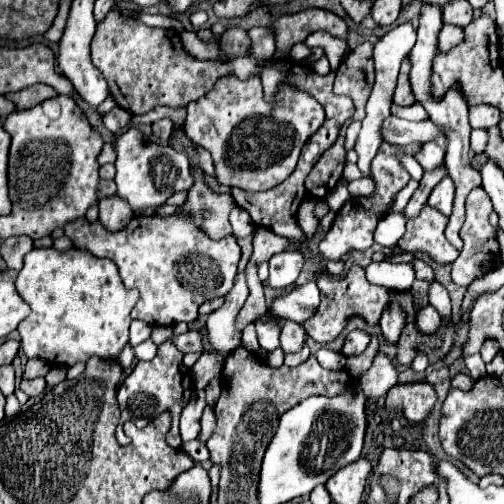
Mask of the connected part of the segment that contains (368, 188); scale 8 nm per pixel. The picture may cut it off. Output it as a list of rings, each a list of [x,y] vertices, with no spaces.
[[[358,178],[348,182],[348,188],[354,196],[372,196],[376,192],[376,182],[370,178]]]

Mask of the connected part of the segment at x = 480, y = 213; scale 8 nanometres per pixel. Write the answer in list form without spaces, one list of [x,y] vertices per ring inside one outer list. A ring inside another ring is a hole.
[[[475,188],[467,196],[465,204],[465,222],[460,230],[460,238],[464,240],[464,248],[458,260],[452,264],[452,280],[458,286],[468,286],[472,280],[488,274],[490,270],[502,264],[500,246],[498,246],[498,230],[490,224],[490,214],[494,212],[492,200],[488,200],[488,192],[484,188]]]

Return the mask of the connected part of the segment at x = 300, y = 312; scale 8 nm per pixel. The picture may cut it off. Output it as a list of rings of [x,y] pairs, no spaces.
[[[306,282],[304,286],[298,286],[286,296],[278,298],[268,312],[278,318],[304,322],[316,314],[318,304],[320,304],[320,290],[316,282]]]

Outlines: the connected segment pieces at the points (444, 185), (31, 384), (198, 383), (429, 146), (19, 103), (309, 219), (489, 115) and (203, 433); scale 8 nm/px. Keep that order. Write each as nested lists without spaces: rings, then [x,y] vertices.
[[[444,176],[436,184],[436,188],[432,190],[432,194],[428,198],[428,204],[432,208],[436,208],[438,212],[442,212],[444,216],[450,216],[452,202],[454,202],[454,184],[452,184],[452,178],[450,176]]]
[[[34,378],[34,380],[22,380],[20,388],[28,394],[28,396],[38,396],[42,394],[42,390],[46,388],[46,380],[44,378]]]
[[[212,354],[212,358],[200,358],[200,362],[192,368],[192,380],[196,388],[206,388],[208,382],[216,376],[220,376],[222,364],[218,362],[218,354]]]
[[[438,136],[432,142],[426,142],[422,146],[422,150],[416,154],[416,160],[424,166],[424,168],[440,168],[440,164],[444,164],[444,152],[446,152],[448,140],[446,136]]]
[[[36,84],[36,86],[30,86],[30,88],[24,88],[20,92],[10,92],[6,94],[8,100],[12,100],[16,104],[16,110],[28,110],[36,104],[42,104],[44,100],[48,98],[56,98],[56,90],[48,84]]]
[[[308,196],[301,202],[296,218],[300,227],[304,230],[307,240],[311,240],[316,233],[319,221],[314,216],[314,208],[317,198]]]
[[[492,104],[470,106],[470,126],[472,128],[492,128],[500,122],[500,110],[492,108]]]
[[[206,408],[204,414],[202,414],[202,430],[200,430],[200,436],[198,436],[198,440],[202,444],[208,442],[208,436],[212,436],[212,428],[214,426],[216,426],[216,416],[214,416],[212,408]]]

